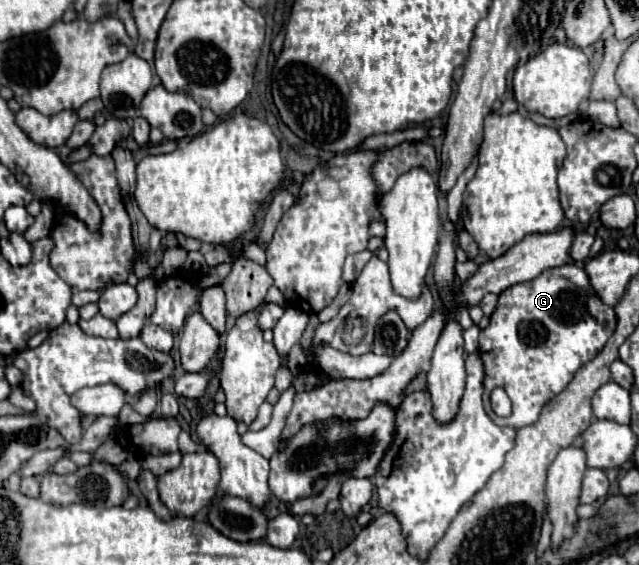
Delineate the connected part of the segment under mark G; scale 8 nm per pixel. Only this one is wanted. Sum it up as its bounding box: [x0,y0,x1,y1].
[478,263,616,427]

